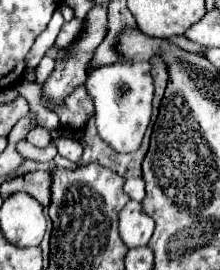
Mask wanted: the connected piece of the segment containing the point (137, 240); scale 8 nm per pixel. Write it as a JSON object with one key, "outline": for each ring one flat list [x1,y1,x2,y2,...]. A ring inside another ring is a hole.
{"outline":[[130,200,120,212,120,238,128,248,146,246,154,230,154,222,140,208,140,202]]}

